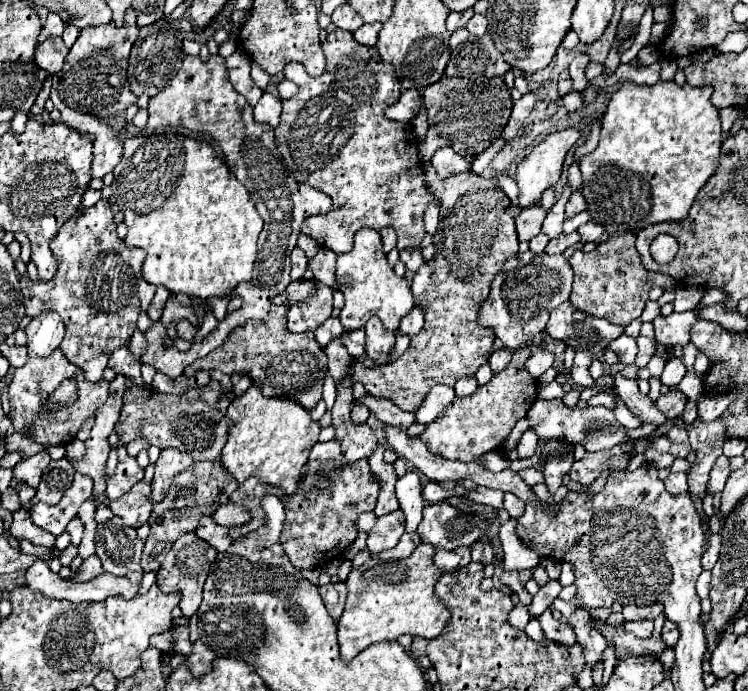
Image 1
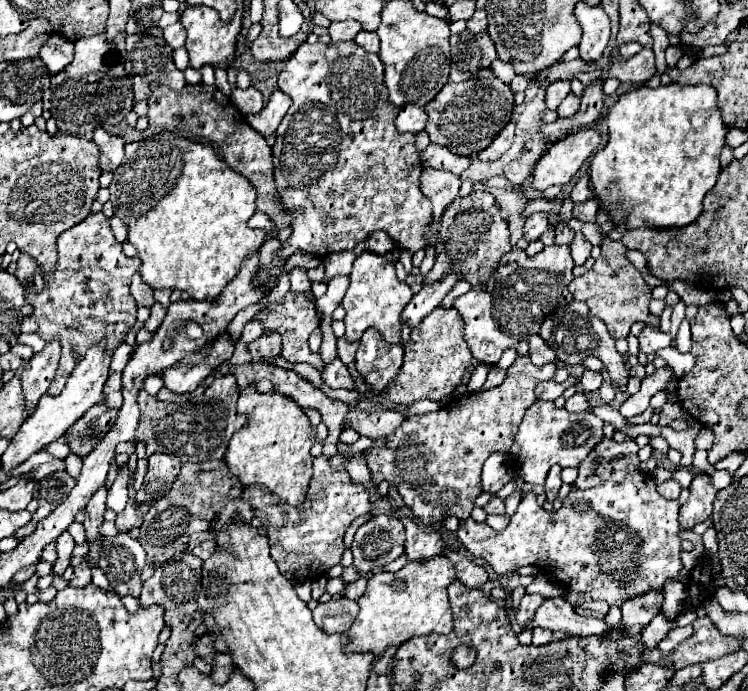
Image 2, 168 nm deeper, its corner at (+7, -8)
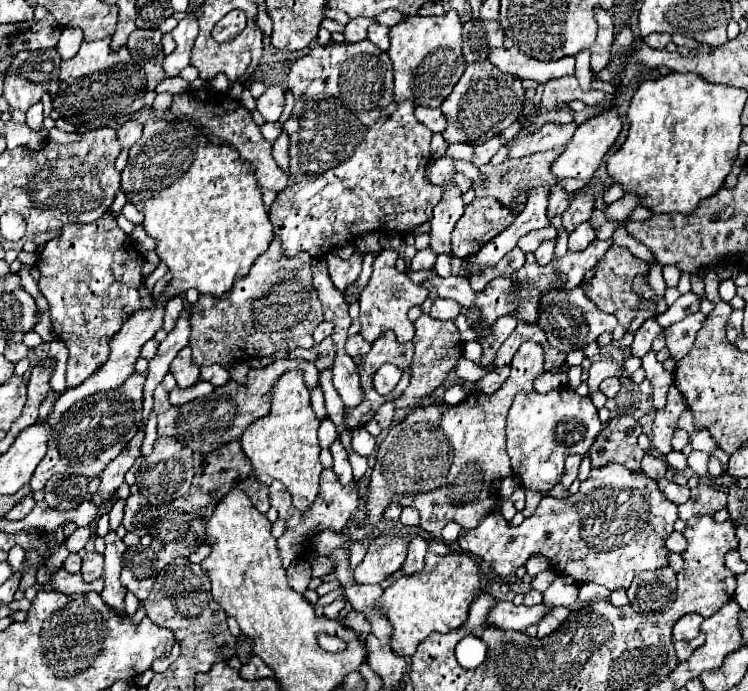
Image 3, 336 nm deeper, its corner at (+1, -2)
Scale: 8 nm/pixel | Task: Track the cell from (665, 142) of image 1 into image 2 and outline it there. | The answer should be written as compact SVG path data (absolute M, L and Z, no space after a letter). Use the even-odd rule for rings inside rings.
M668 84L658 88L640 86L612 106L606 116L608 144L596 152L590 164L590 186L600 204L600 212L608 216L618 232L632 228L684 228L702 212L702 200L714 188L720 174L720 150L728 128L716 108L716 90L712 86L680 86Z

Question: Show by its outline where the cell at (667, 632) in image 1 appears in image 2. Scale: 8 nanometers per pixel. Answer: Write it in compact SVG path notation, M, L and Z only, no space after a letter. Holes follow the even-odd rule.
M684 626L684 628L674 628L672 632L668 632L668 636L658 644L658 648L662 652L672 652L682 640L686 640L692 634L692 626Z

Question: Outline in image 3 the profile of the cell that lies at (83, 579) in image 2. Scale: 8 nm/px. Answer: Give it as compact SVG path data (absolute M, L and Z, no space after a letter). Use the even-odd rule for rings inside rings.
M86 552L82 558L82 576L84 582L94 582L102 576L102 566L104 566L104 558L98 552Z

